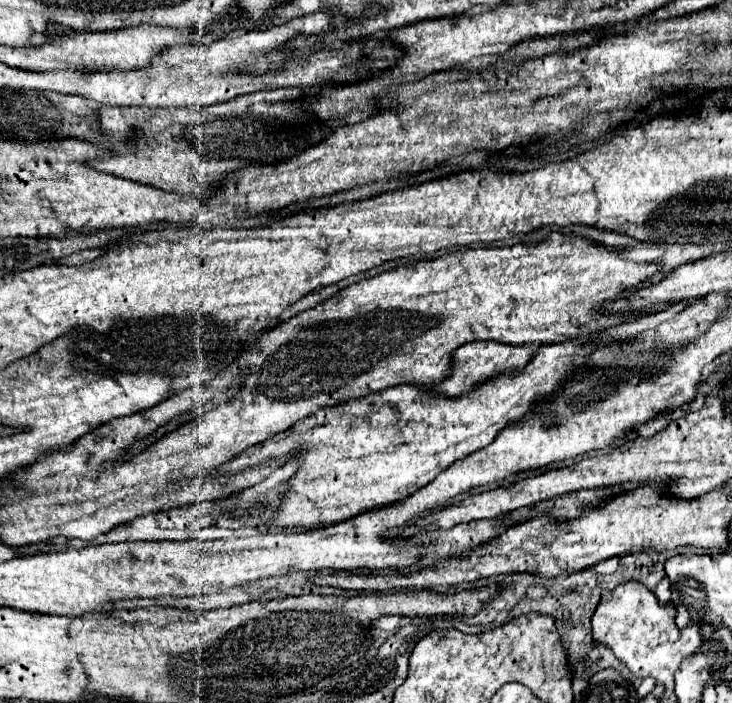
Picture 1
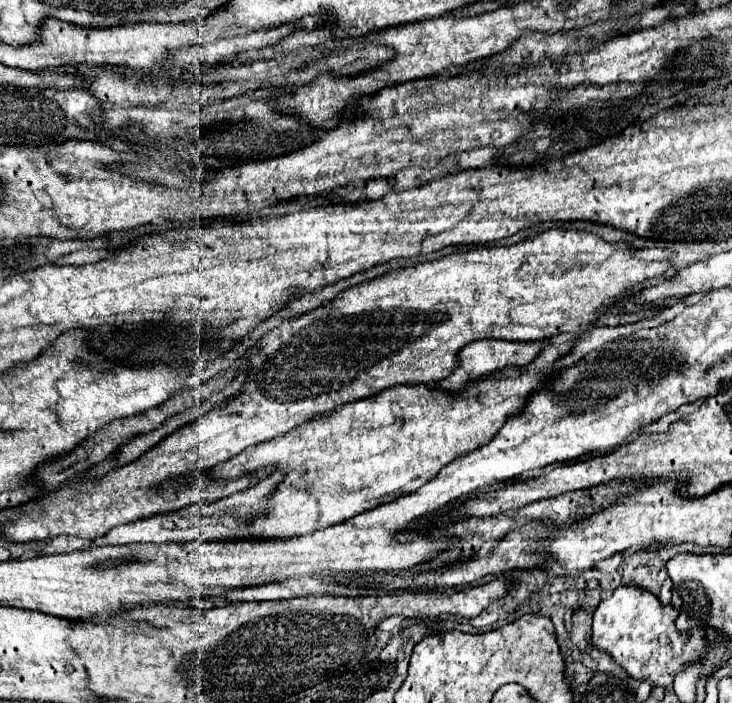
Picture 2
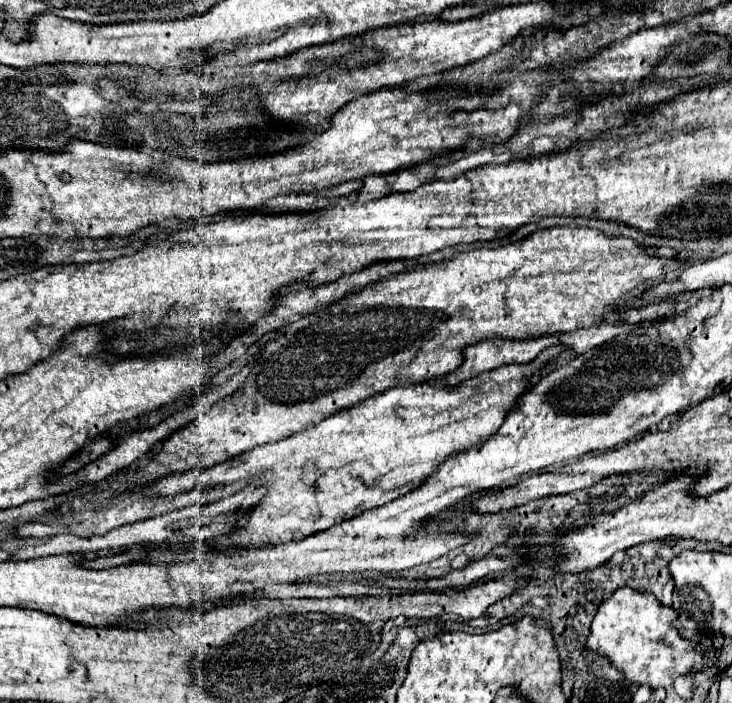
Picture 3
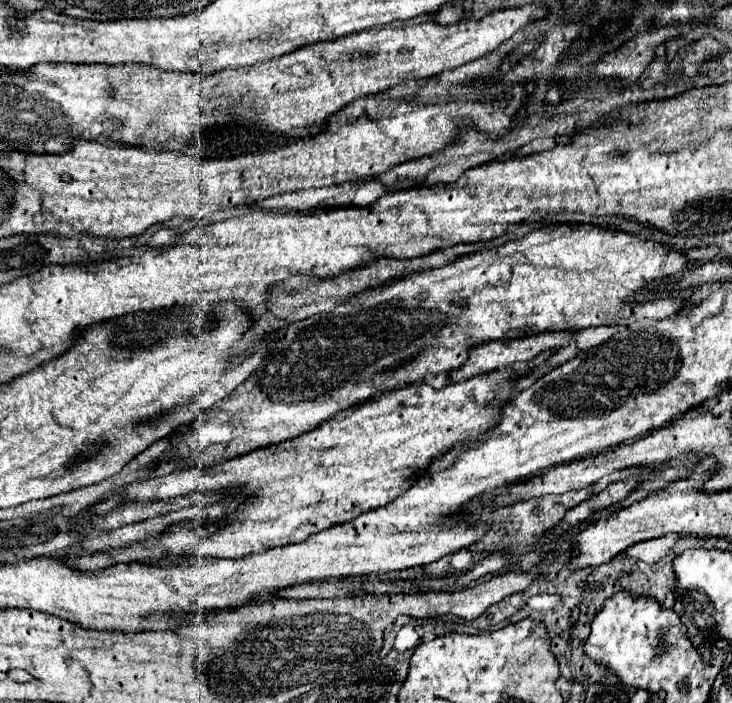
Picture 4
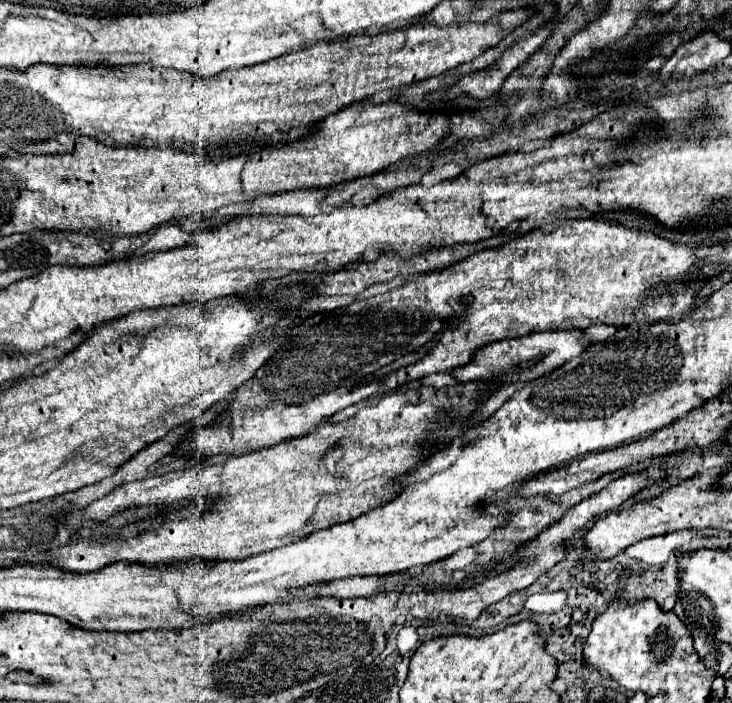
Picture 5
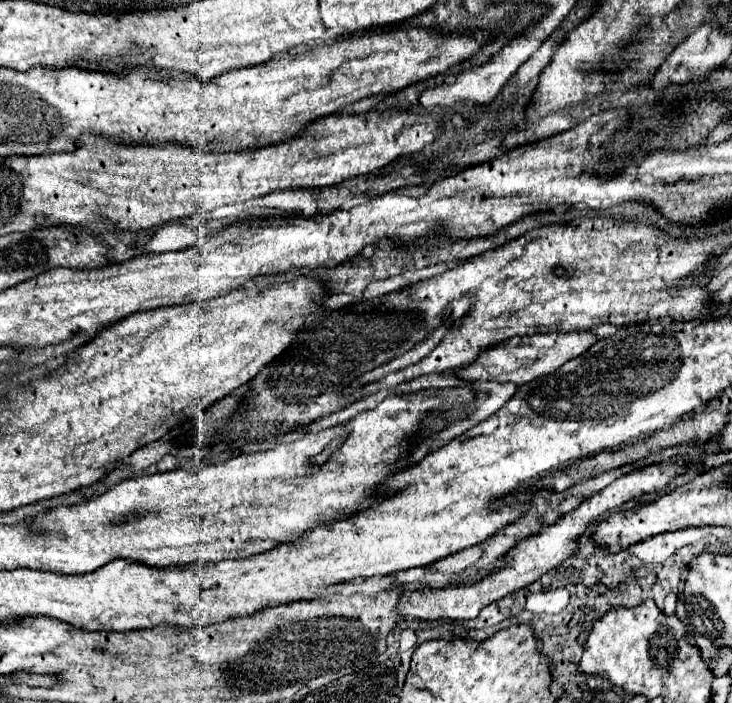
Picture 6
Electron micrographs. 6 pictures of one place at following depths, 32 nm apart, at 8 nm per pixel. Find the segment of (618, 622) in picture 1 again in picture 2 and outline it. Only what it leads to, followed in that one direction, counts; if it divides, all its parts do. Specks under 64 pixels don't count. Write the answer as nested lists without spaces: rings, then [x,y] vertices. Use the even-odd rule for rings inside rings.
[[[618,586],[612,594],[604,596],[592,620],[592,644],[608,650],[614,660],[626,668],[632,678],[652,680],[654,686],[672,686],[674,674],[680,672],[688,660],[696,660],[704,652],[702,630],[692,628],[678,632],[674,626],[678,612],[668,604],[664,606],[652,592],[640,586]]]

